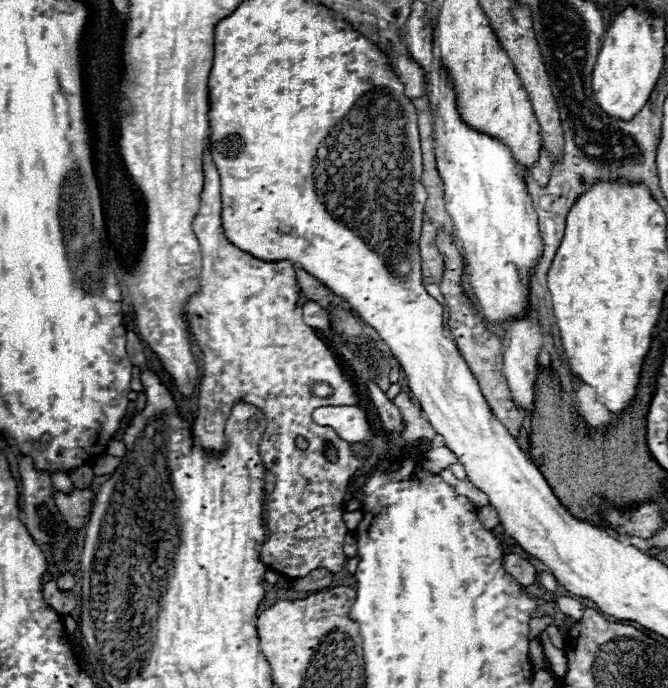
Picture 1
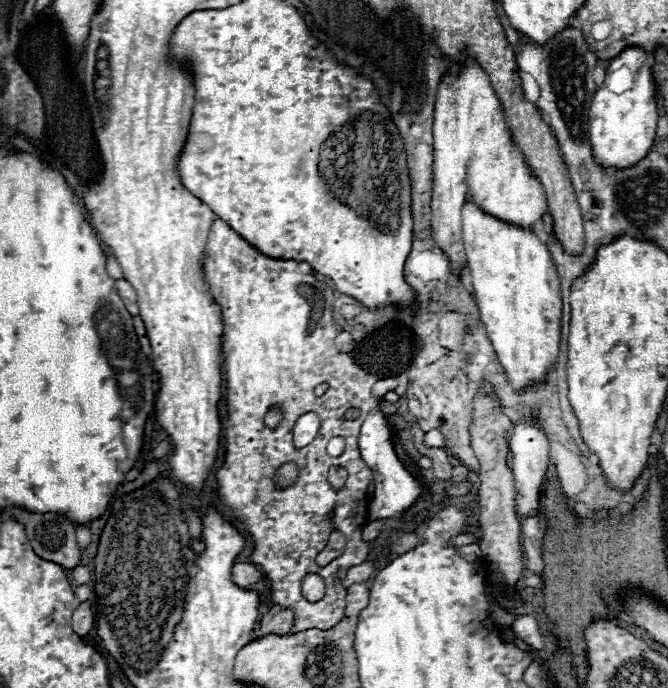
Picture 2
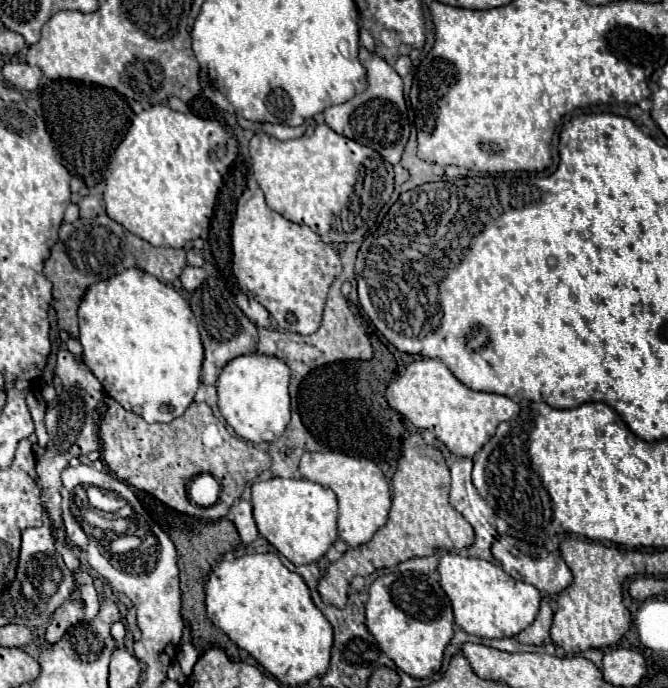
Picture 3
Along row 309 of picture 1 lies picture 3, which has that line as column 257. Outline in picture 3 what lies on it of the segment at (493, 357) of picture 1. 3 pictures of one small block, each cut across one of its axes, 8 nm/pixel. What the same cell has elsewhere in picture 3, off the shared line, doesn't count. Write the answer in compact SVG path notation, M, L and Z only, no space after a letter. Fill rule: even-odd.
M104 398L108 410L100 422L102 460L106 466L130 486L144 490L182 514L200 520L220 520L228 514L230 506L240 498L246 484L260 472L270 468L270 454L258 450L254 444L228 434L222 420L218 420L208 404L192 402L188 410L168 424L148 424L136 414L124 410L116 400ZM210 472L222 486L222 494L216 504L202 508L188 500L186 484L192 476Z

